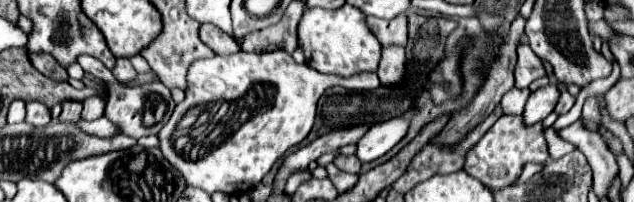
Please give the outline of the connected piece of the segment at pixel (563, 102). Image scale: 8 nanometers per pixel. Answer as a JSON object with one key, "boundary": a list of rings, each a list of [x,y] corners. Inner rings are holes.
{"boundary":[[[556,83],[556,85],[558,85],[558,91],[560,91],[560,99],[558,99],[554,111],[556,111],[558,115],[564,115],[564,113],[570,111],[570,107],[572,107],[574,101],[576,101],[576,97],[566,91],[566,85],[564,85],[564,83]]]}

